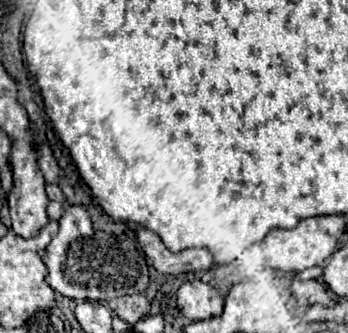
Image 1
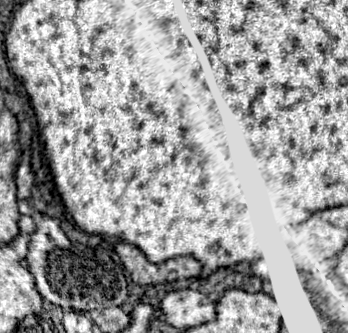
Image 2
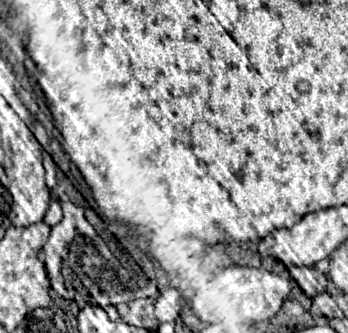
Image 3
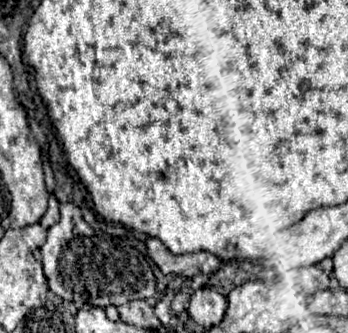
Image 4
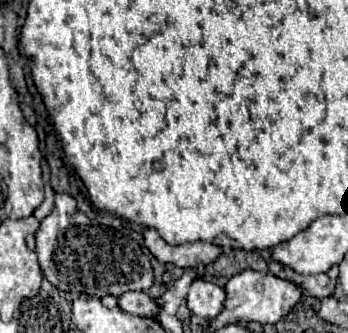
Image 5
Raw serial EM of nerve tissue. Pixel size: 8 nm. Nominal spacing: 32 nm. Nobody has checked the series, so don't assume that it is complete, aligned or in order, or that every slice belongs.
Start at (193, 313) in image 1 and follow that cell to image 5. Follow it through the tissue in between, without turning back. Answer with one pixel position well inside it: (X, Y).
(206, 300)

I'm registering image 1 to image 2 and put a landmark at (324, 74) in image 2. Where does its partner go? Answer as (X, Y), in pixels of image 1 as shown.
(305, 84)

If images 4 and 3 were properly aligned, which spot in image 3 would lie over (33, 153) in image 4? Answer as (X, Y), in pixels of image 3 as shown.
(35, 152)

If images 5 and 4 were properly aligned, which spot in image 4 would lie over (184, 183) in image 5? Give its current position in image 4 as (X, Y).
(188, 193)

